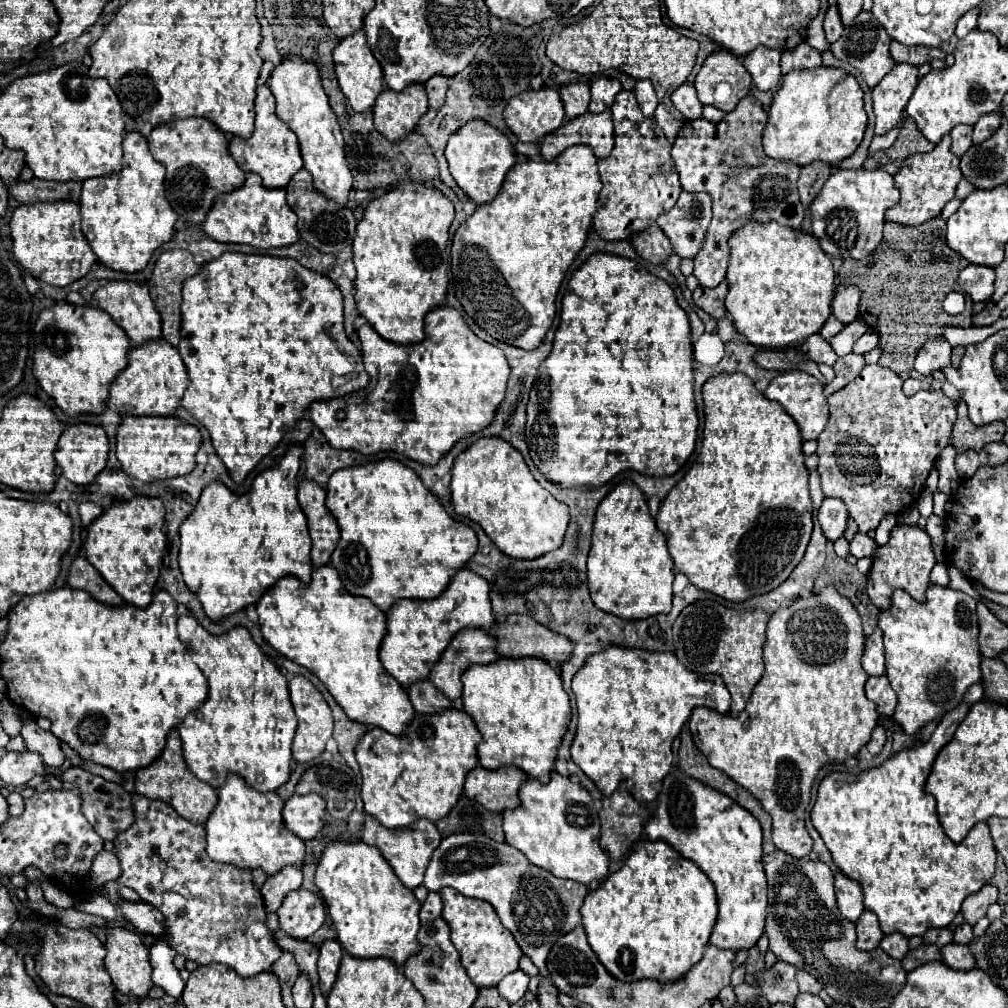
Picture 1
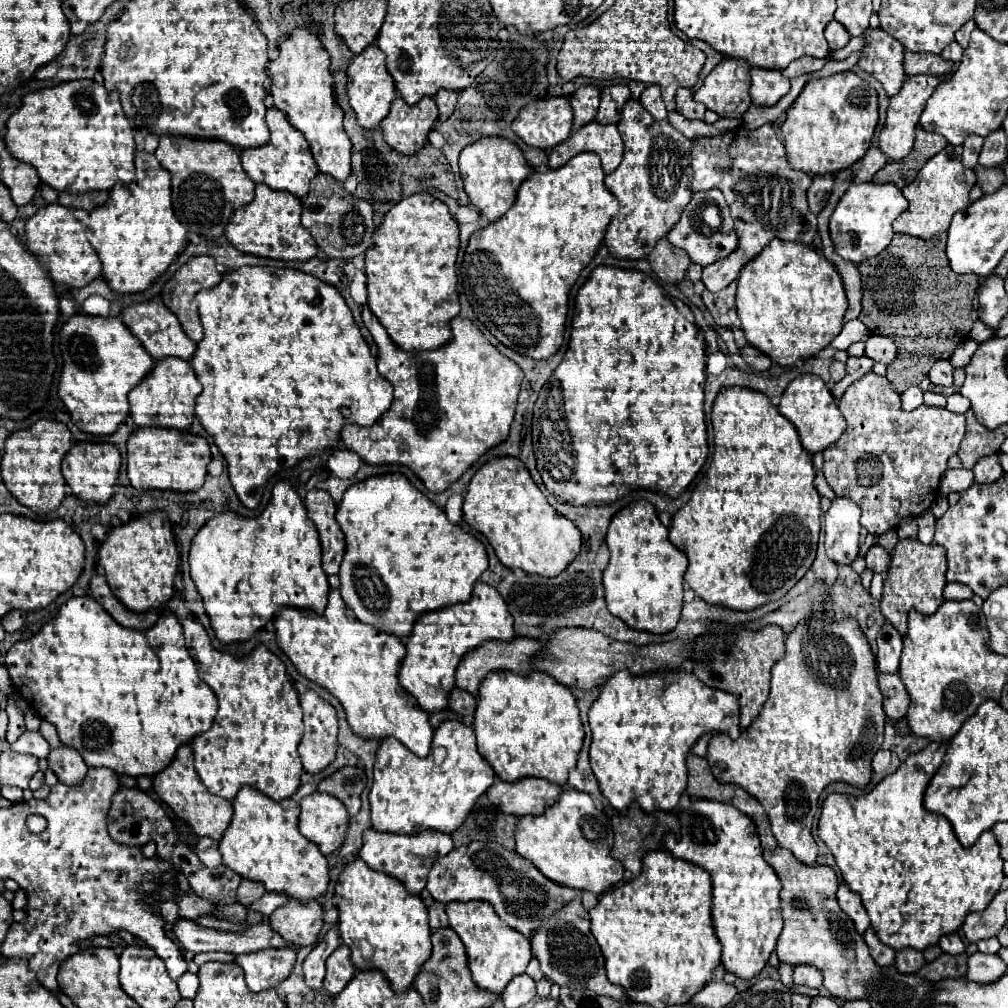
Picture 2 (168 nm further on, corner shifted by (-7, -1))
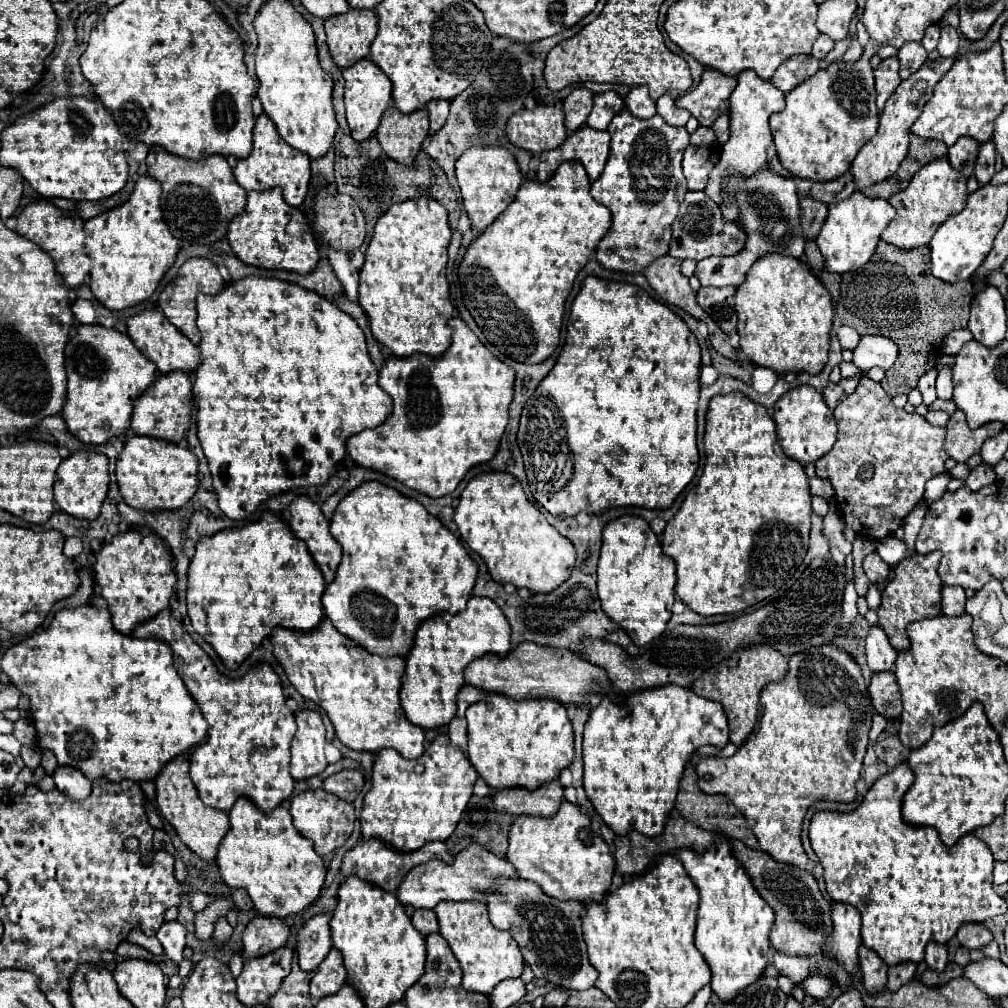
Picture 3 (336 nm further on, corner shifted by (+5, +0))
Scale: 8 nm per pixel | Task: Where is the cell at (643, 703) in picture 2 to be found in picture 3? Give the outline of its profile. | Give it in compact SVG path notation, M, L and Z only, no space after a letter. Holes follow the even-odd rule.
M662 686L662 688L656 688L656 690L642 690L642 692L636 692L632 696L626 698L626 704L616 704L612 698L602 698L600 706L594 708L590 712L590 718L584 726L584 742L582 742L582 752L584 752L584 790L586 790L586 796L588 800L594 804L596 812L600 814L600 818L620 836L628 834L630 830L636 830L644 836L658 836L662 834L664 830L664 824L674 808L674 802L676 802L676 794L678 794L678 784L682 780L682 774L684 774L684 768L686 764L690 762L692 754L700 748L700 746L716 746L716 748L724 748L728 744L728 722L726 722L726 714L722 710L722 706L718 702L712 702L712 700L704 700L700 696L696 696L690 688L682 688L682 686Z

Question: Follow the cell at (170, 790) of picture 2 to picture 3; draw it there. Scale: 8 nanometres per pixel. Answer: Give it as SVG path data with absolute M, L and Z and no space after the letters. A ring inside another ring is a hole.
M176 756L158 774L158 778L156 778L156 804L158 804L158 810L160 810L162 818L166 818L176 828L180 840L192 852L196 852L206 862L214 862L216 860L216 852L218 852L220 840L230 830L228 812L220 812L216 808L206 808L200 802L198 792L194 788L190 772L188 772L188 760L184 756Z

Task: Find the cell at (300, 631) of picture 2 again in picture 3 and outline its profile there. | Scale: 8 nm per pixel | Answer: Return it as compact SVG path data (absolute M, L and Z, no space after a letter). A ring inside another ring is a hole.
M328 618L312 632L278 628L270 640L274 644L274 656L290 684L300 696L324 708L336 730L336 738L344 746L372 754L382 748L394 748L404 758L418 758L424 752L424 730L408 722L400 706L398 694L400 678L406 670L404 658L382 658L364 652L356 642L340 636Z

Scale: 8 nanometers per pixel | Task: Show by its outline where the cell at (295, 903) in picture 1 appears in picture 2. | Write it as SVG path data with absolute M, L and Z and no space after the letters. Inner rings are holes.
M290 899L270 915L270 925L286 941L302 947L318 941L318 933L324 927L322 915L324 909L318 901L300 903L298 899Z

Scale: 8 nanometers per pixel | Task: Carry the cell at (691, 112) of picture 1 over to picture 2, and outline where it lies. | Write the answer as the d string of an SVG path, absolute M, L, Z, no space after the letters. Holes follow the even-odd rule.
M690 89L676 91L676 103L678 103L678 113L684 115L686 119L704 119L706 107L704 107L704 103L694 101Z

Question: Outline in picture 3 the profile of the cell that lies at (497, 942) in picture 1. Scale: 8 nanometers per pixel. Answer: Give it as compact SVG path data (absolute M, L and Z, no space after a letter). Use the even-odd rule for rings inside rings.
M478 900L440 902L434 908L434 912L440 922L440 934L446 938L456 960L460 962L460 968L464 972L462 986L466 990L488 996L488 994L492 994L496 984L500 984L502 980L522 976L524 958L518 950L518 944L510 938L508 932L500 932L492 926L492 922L488 920L484 902L478 902Z

